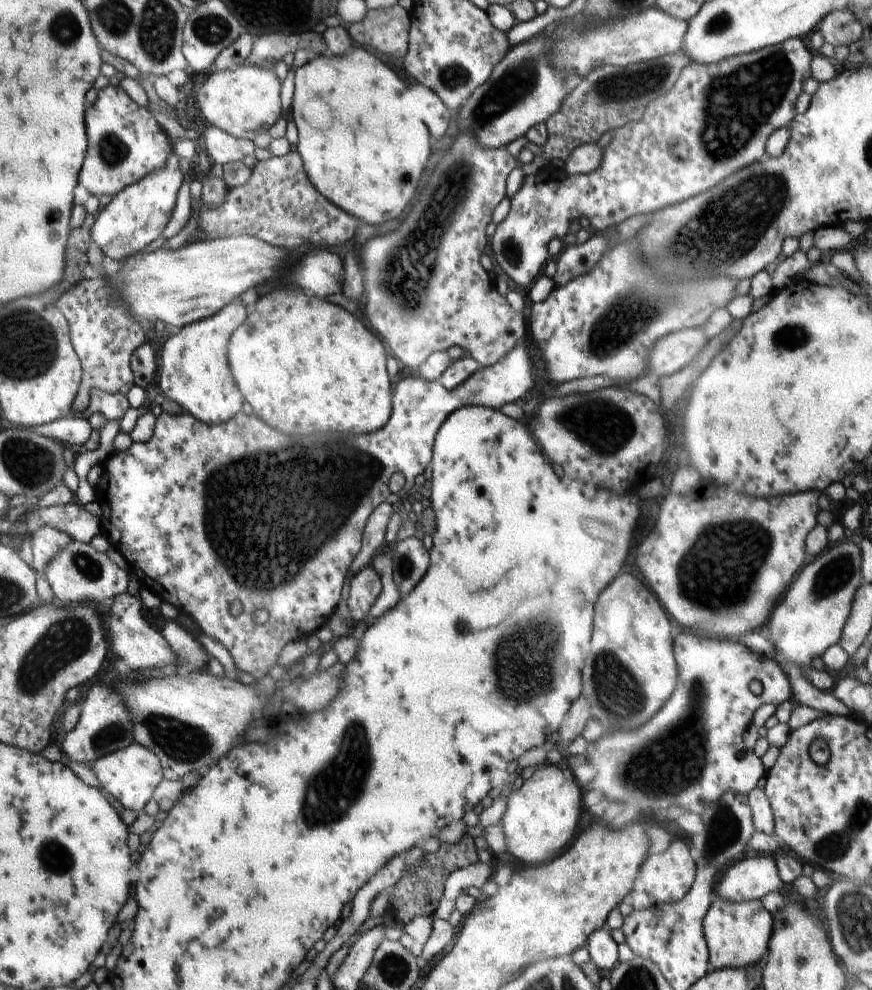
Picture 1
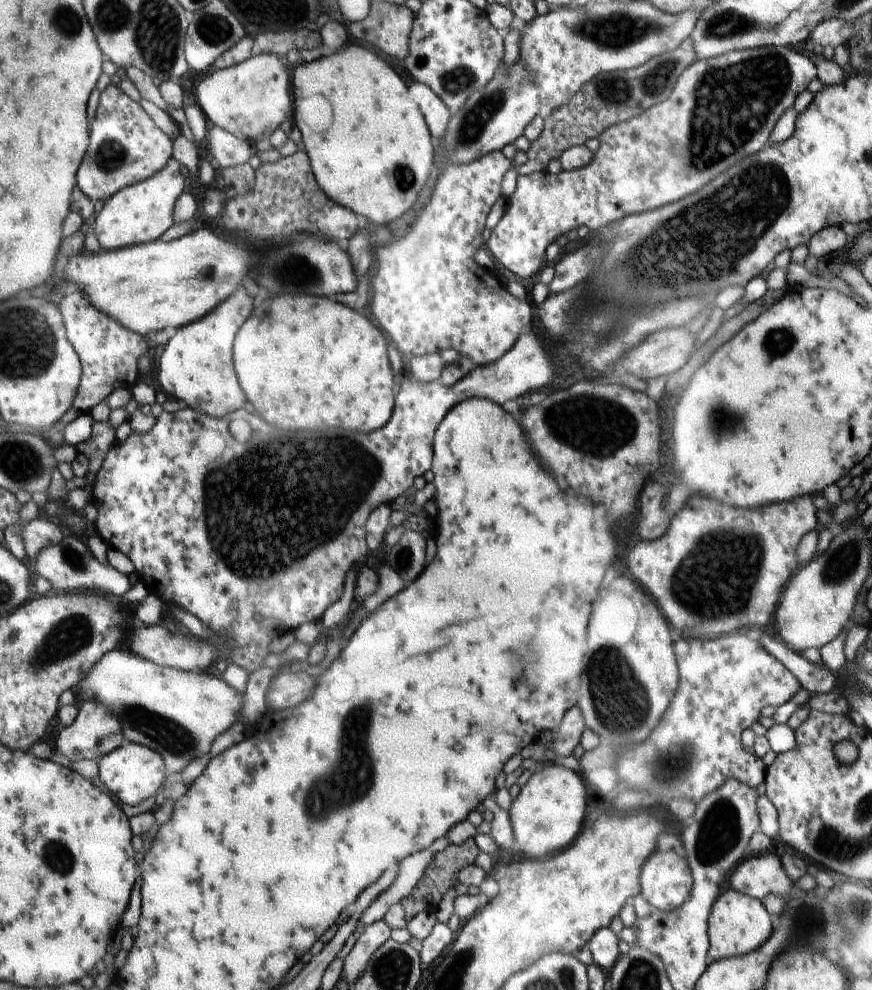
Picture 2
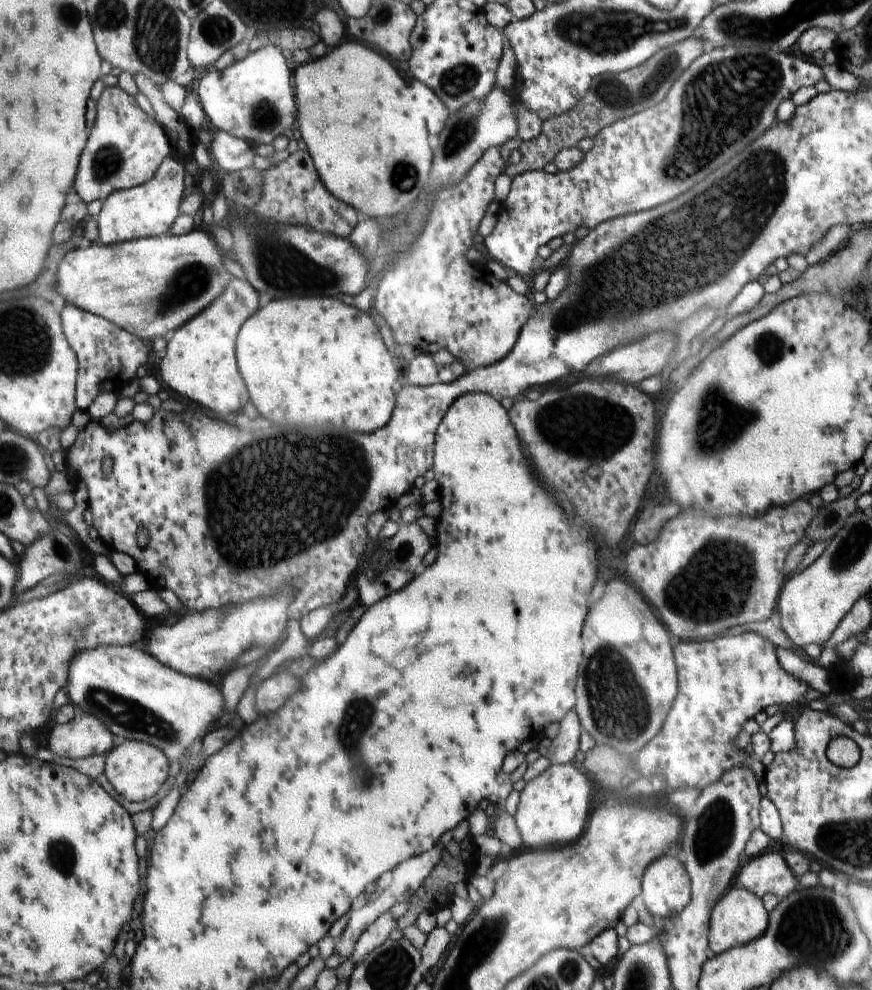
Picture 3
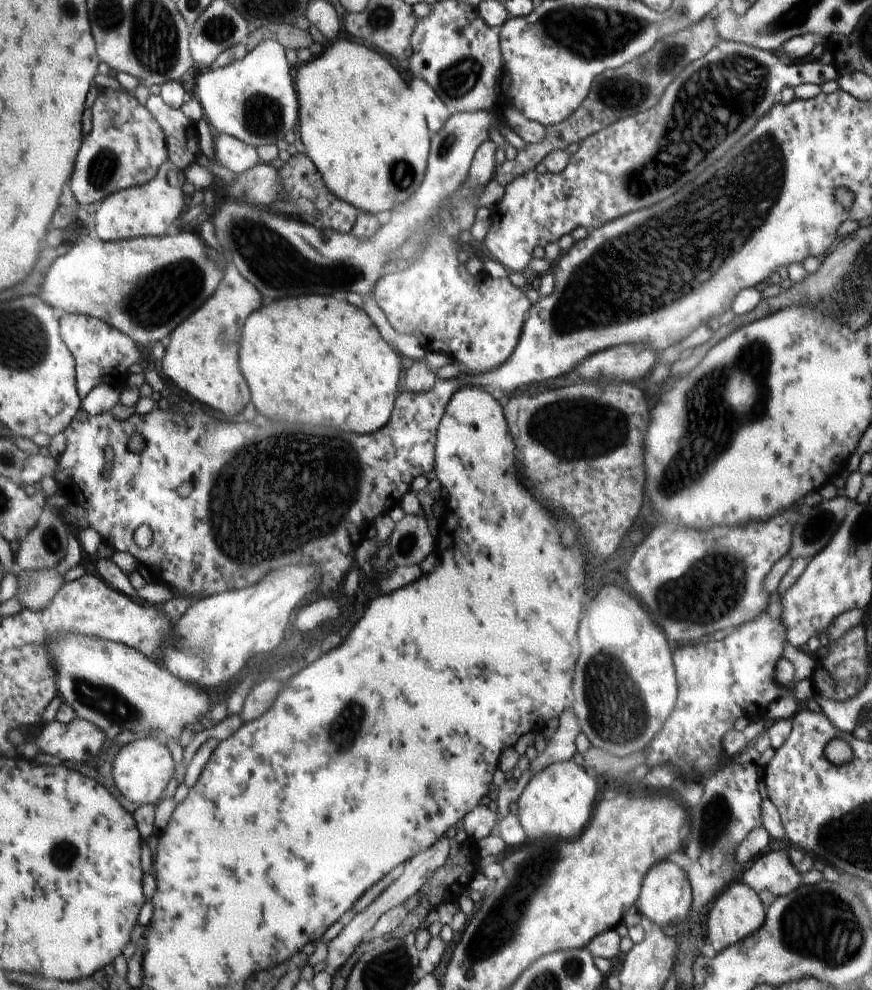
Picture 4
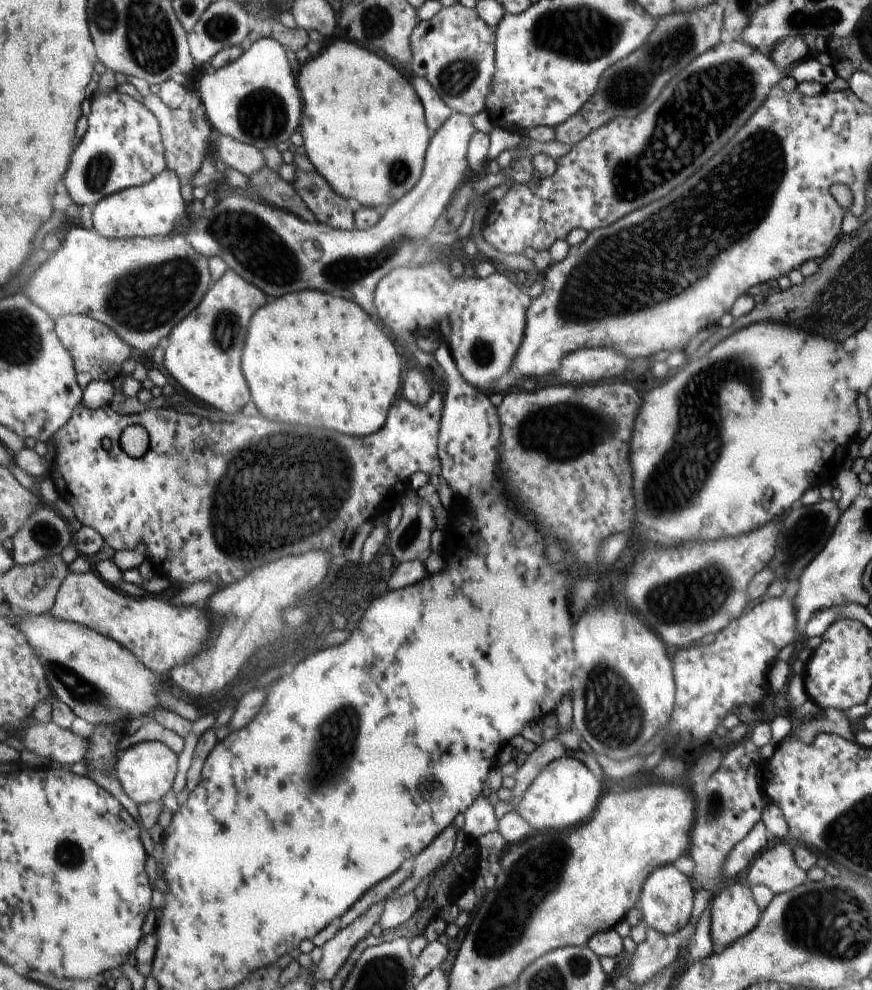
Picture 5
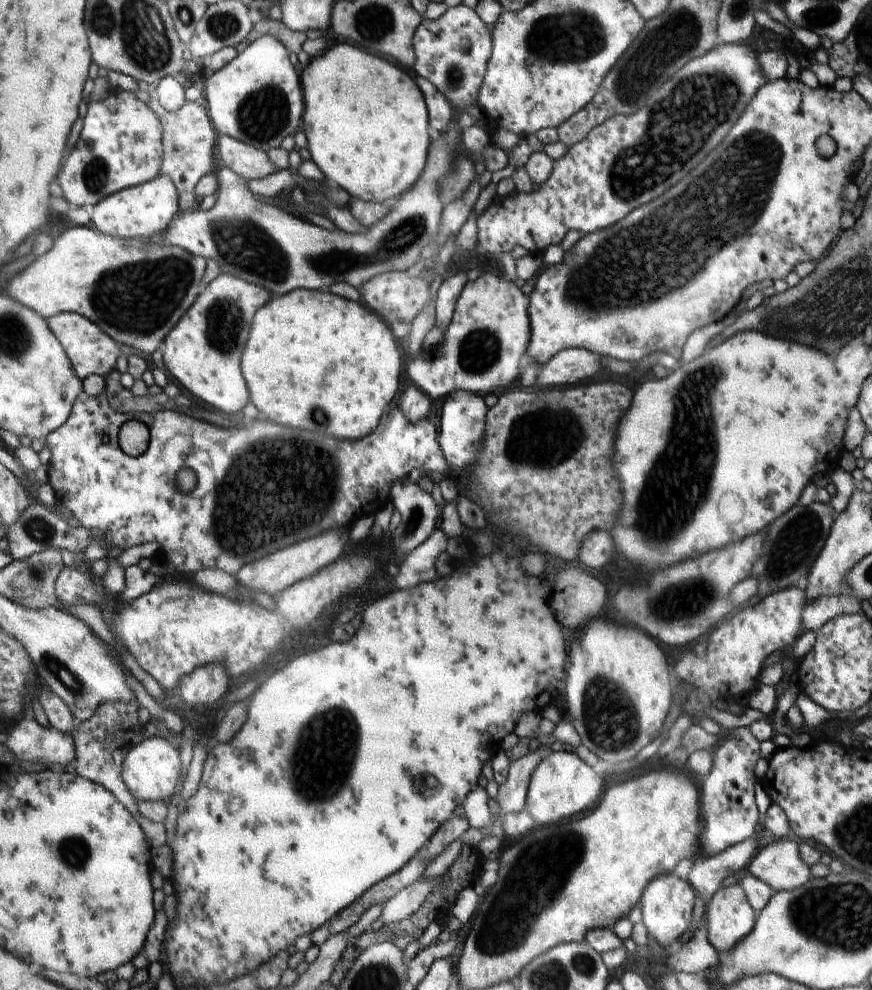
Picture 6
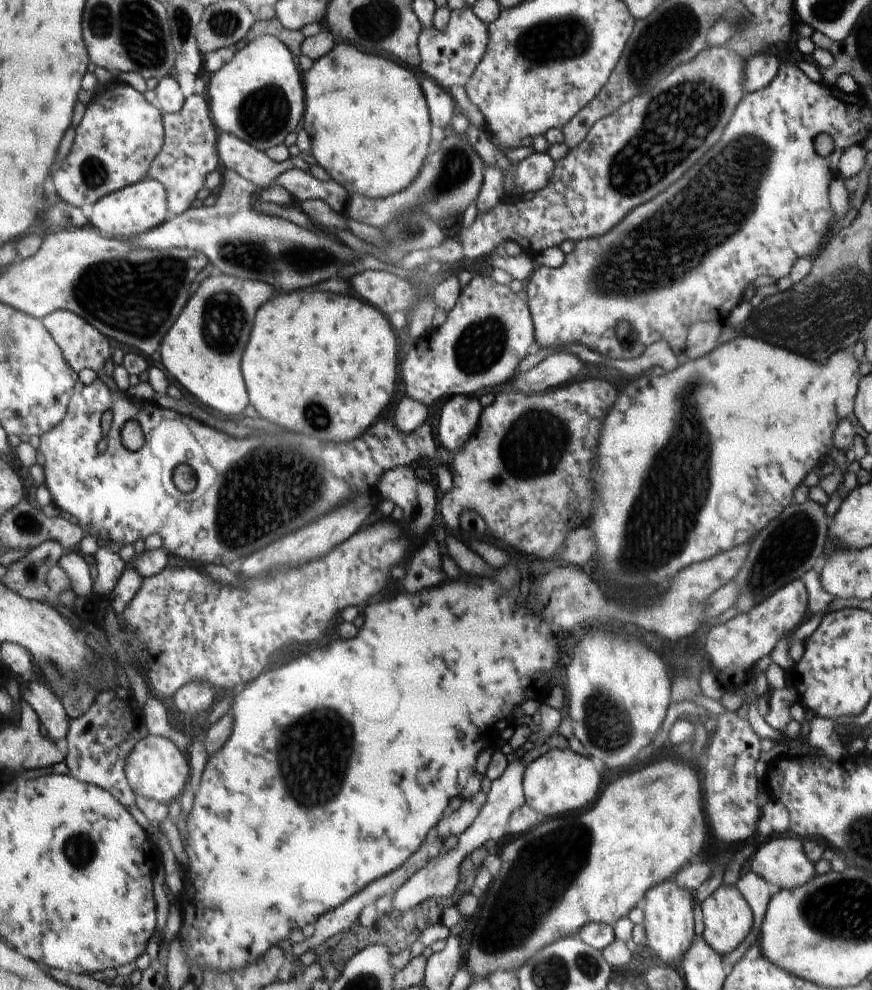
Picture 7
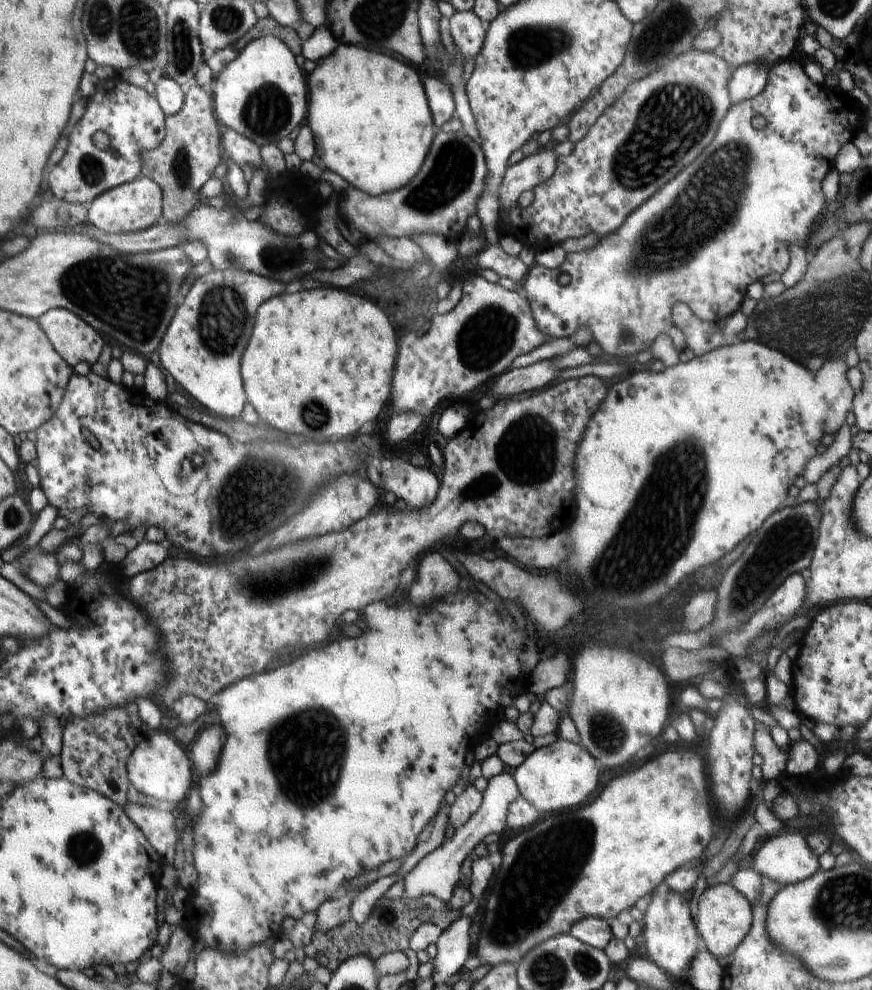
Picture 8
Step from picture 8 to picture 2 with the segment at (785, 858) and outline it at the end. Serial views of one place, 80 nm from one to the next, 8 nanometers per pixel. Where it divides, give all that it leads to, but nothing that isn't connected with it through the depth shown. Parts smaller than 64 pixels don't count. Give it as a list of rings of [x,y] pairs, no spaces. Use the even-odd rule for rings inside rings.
[[[774,854],[754,855],[753,858],[744,860],[736,866],[736,870],[731,876],[729,888],[761,901],[767,895],[780,895],[786,899],[790,894],[790,890],[792,890],[792,881],[786,870],[784,870],[783,864],[780,864],[780,860]]]

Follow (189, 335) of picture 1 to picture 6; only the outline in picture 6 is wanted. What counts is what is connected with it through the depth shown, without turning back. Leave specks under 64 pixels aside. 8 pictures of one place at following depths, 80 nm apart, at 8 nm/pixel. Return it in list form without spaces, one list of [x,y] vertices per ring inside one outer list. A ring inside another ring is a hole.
[[[221,272],[207,285],[200,302],[192,306],[188,314],[190,318],[184,314],[167,334],[167,341],[162,347],[166,370],[204,405],[218,408],[226,414],[240,412],[251,399],[247,382],[242,378],[242,350],[250,332],[252,316],[272,297],[272,292],[263,286],[248,284],[244,279]]]

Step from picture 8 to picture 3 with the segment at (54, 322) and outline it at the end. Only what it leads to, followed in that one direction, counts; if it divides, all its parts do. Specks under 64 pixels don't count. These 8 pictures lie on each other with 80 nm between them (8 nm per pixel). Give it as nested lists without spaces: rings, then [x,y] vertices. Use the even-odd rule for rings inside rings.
[[[66,303],[61,311],[63,333],[78,359],[78,376],[75,390],[75,405],[80,410],[88,408],[100,393],[119,395],[136,380],[138,368],[148,358],[148,348],[140,338],[105,318]]]

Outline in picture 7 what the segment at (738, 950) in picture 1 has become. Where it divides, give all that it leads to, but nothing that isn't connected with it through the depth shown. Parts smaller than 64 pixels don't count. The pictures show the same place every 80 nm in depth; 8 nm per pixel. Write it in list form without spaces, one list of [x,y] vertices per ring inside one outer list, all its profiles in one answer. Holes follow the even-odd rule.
[[[721,884],[701,905],[705,929],[702,938],[718,953],[730,954],[750,932],[753,912],[748,901],[734,885]]]

